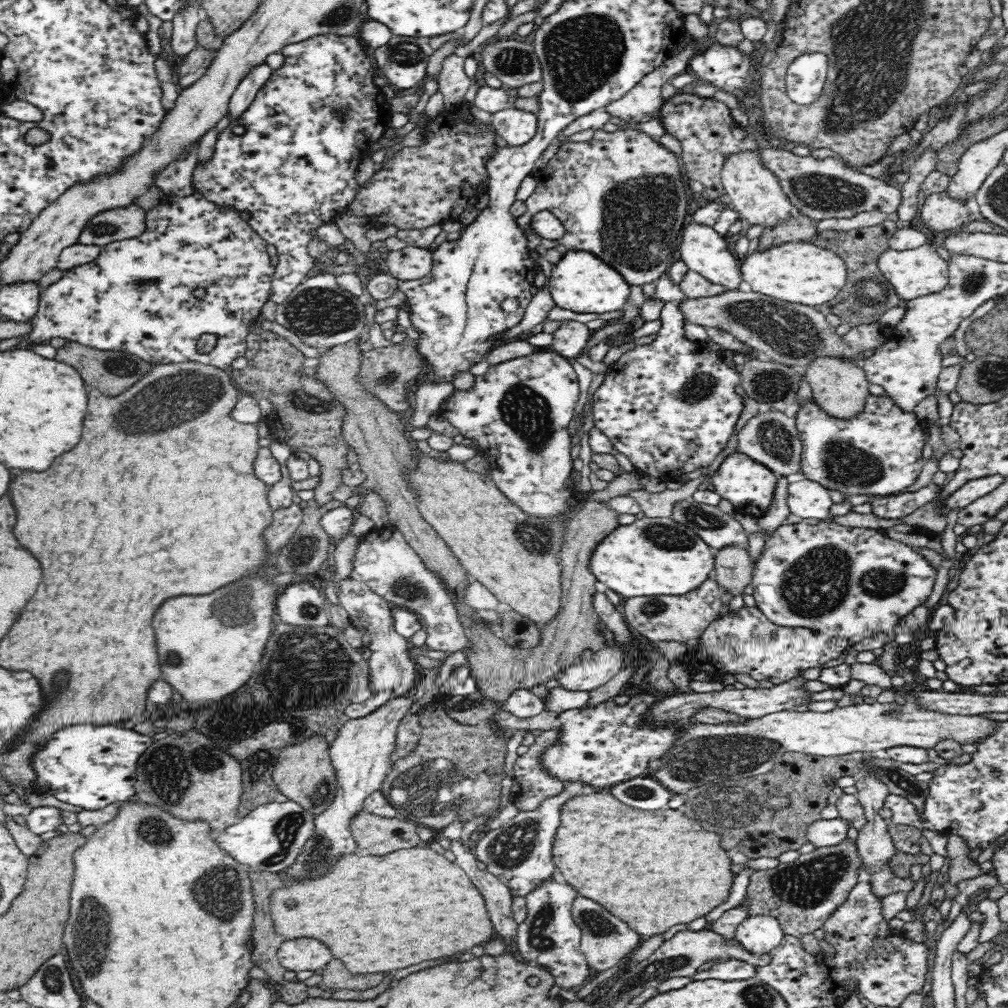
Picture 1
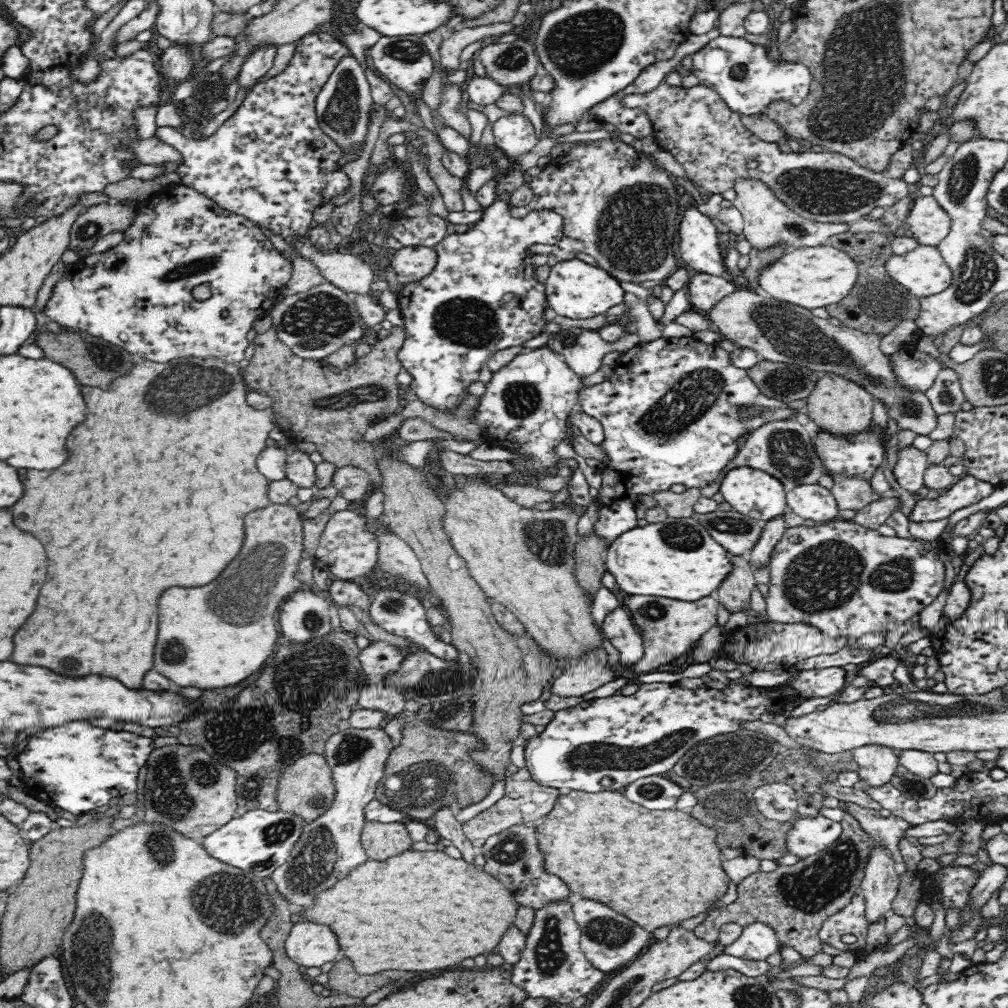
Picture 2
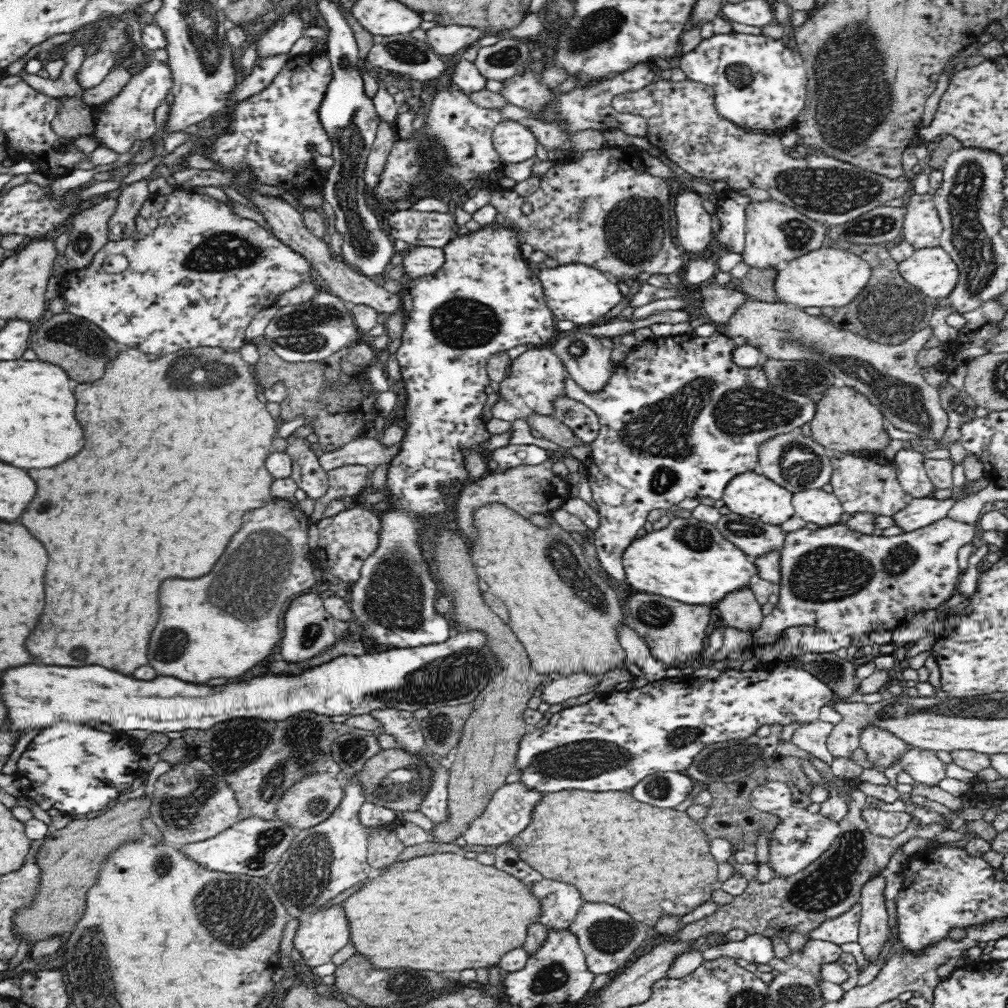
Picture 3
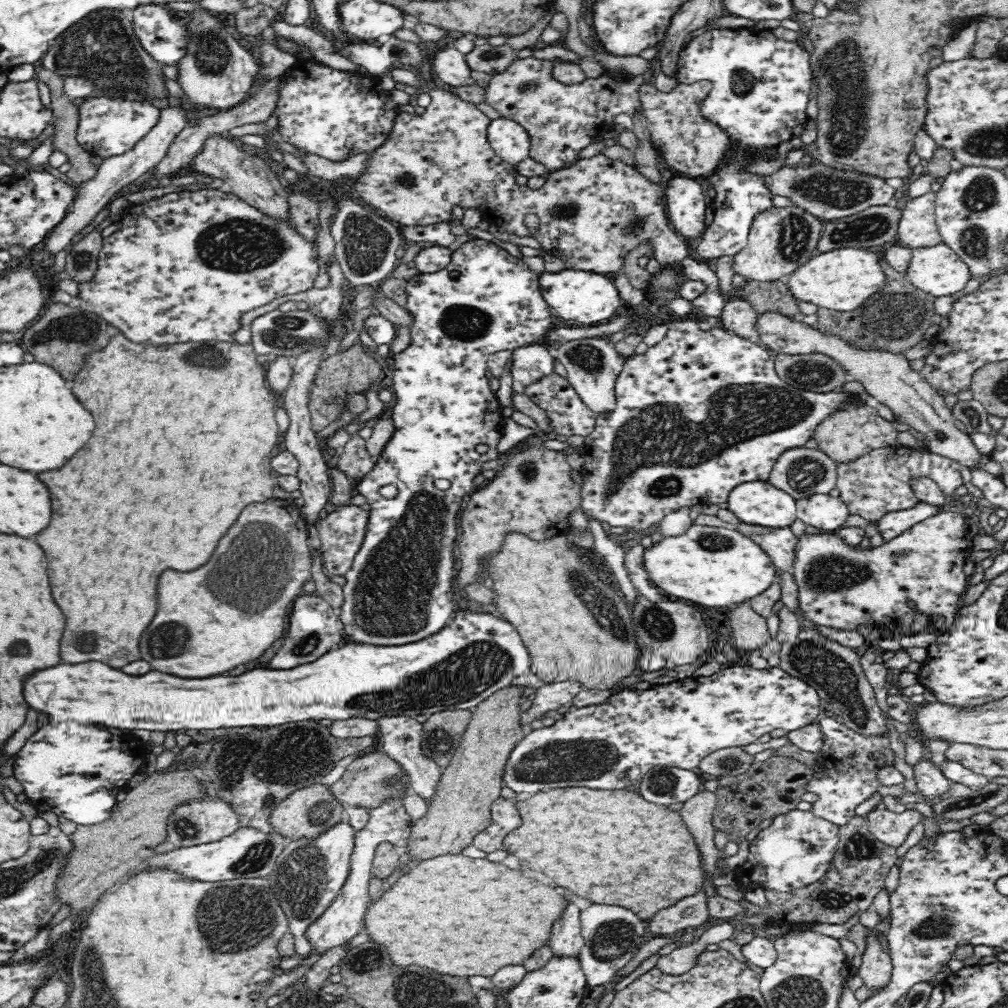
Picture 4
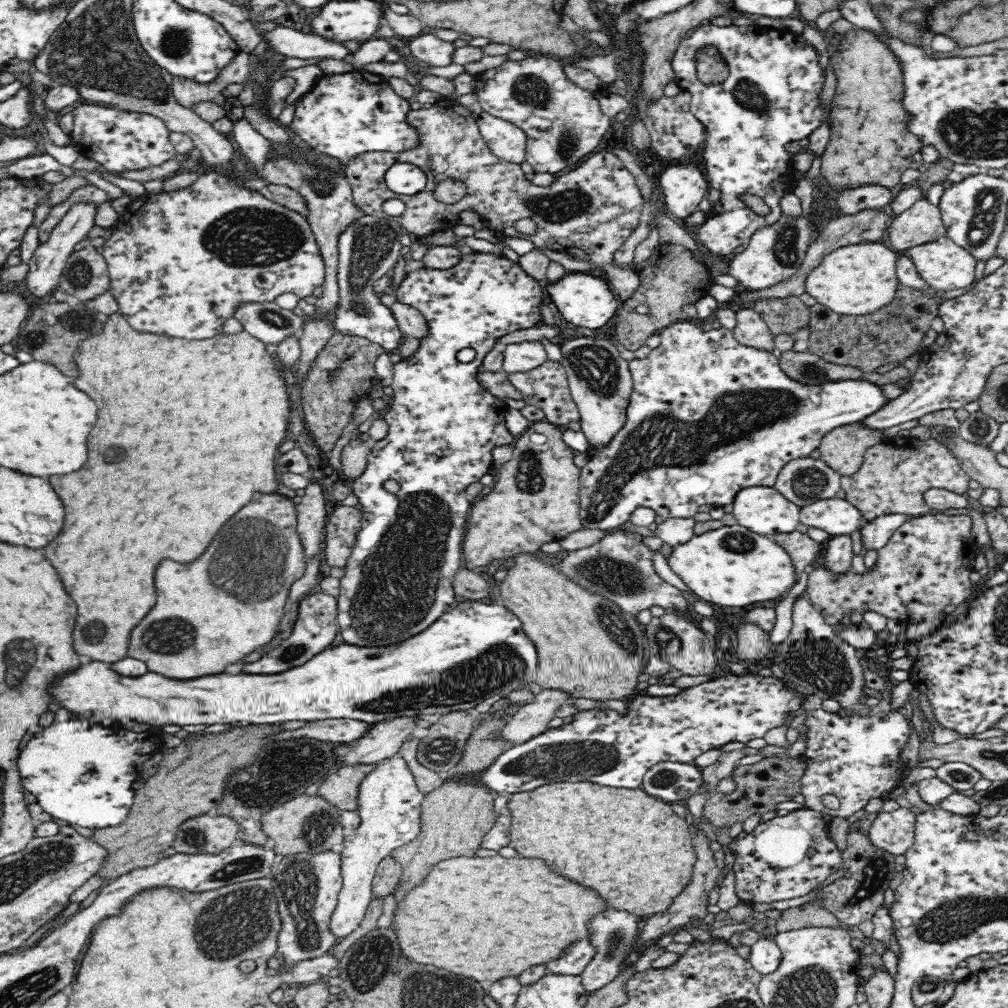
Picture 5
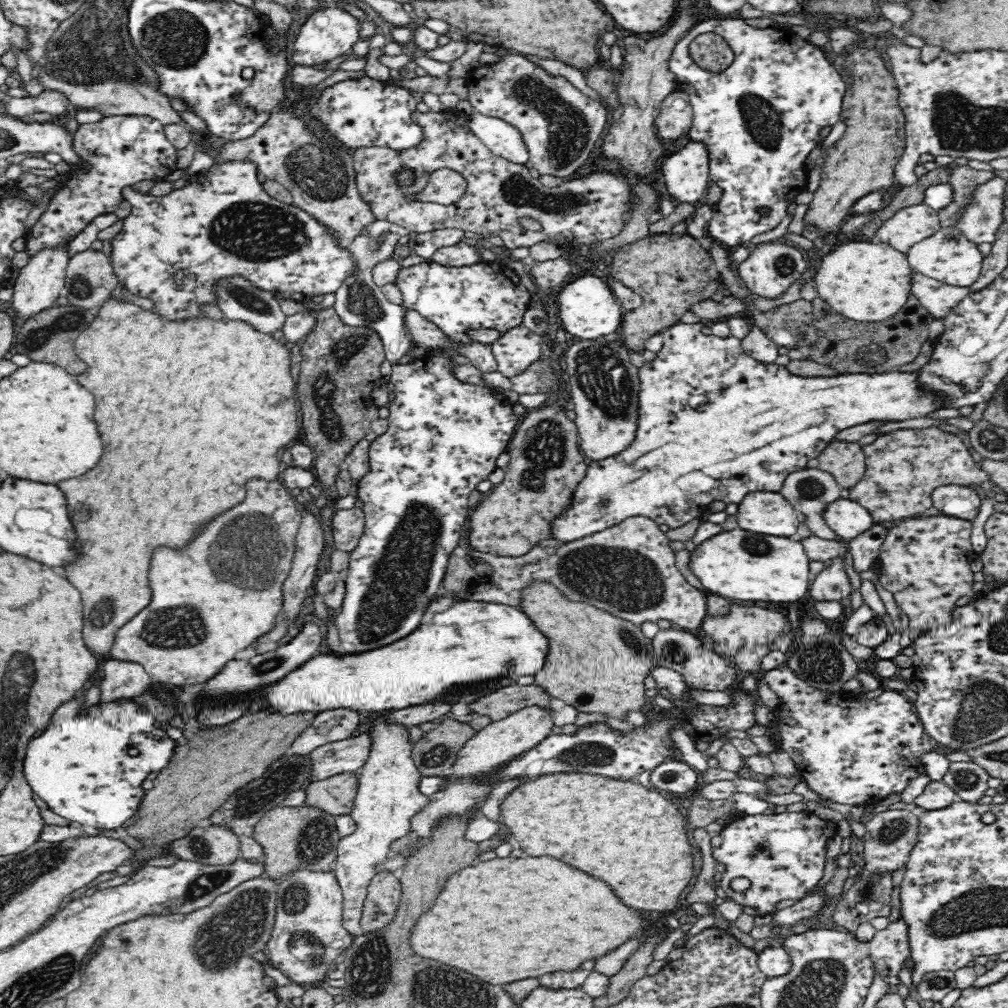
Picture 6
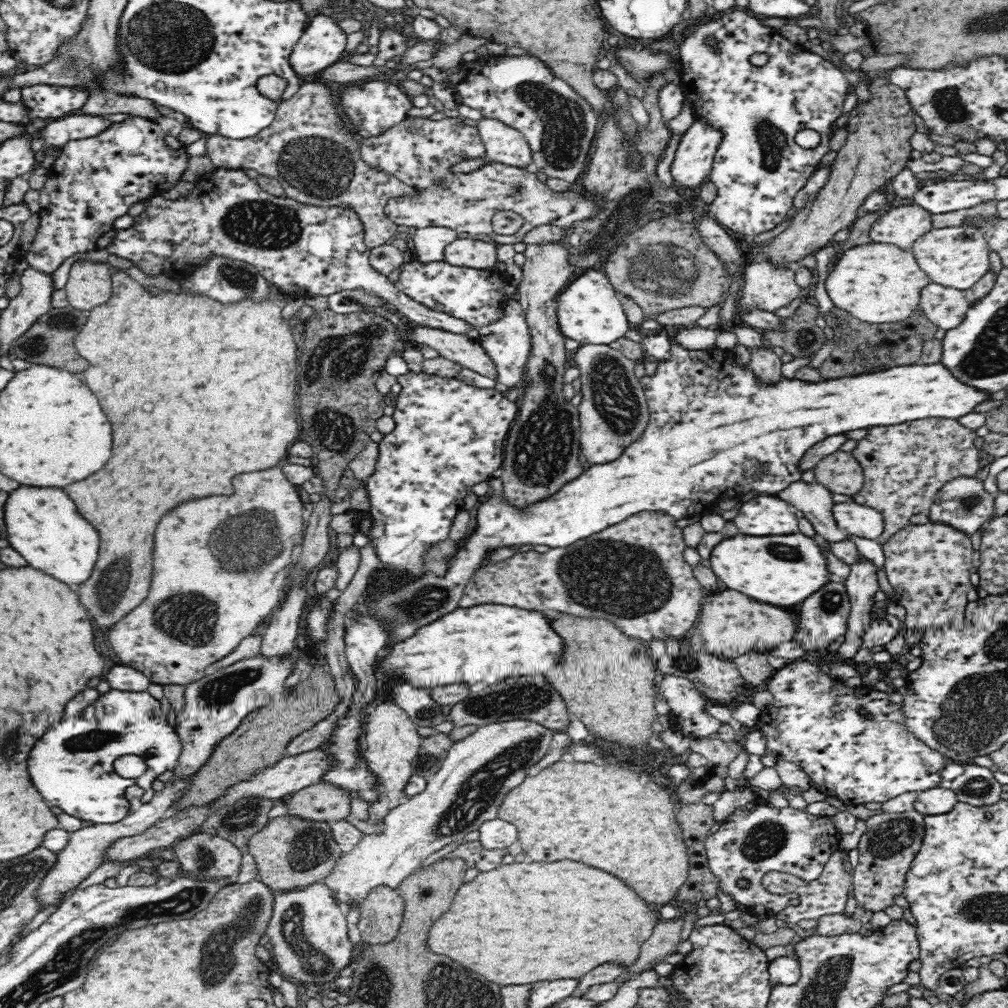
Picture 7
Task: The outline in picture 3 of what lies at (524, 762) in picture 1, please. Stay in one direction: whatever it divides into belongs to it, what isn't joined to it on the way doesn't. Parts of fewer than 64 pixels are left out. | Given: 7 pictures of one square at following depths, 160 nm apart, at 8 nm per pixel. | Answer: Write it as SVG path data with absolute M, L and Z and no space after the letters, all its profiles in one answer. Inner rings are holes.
M521 780L506 783L494 792L486 810L478 818L468 822L462 836L470 846L498 846L502 842L512 841L532 822L534 809L543 800L542 792L531 789Z

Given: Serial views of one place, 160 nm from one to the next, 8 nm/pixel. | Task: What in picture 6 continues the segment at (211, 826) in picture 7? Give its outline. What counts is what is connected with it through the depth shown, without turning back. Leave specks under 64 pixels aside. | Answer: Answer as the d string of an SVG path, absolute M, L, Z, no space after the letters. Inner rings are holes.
M292 754L278 756L266 770L260 775L260 778L250 780L242 788L233 792L228 801L213 812L207 822L211 824L221 824L234 831L240 841L240 855L246 860L254 862L265 862L264 849L253 837L253 832L258 820L264 816L264 812L282 805L286 796L294 790L306 790L312 782L312 761L309 754Z

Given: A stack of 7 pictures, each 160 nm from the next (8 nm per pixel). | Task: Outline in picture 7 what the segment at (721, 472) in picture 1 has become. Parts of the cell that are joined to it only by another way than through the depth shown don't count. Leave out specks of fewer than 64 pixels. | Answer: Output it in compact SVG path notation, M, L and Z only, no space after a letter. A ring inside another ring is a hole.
M760 494L742 502L733 522L741 534L768 537L799 533L796 507L777 495Z

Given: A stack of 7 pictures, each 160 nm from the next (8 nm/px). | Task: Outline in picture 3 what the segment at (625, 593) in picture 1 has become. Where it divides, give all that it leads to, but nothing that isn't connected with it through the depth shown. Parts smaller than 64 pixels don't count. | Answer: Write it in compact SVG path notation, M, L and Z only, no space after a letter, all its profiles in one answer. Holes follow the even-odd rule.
M693 516L676 517L671 519L666 528L652 530L642 537L637 537L624 550L622 565L625 576L624 584L630 587L631 592L654 594L683 604L710 606L725 598L726 594L749 586L749 578L757 571L757 567L746 560L744 552L723 538L714 525L701 522Z

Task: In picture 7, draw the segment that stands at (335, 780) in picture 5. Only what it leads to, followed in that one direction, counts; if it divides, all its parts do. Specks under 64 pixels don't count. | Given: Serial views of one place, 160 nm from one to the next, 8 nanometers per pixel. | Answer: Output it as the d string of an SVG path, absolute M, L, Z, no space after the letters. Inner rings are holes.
M324 781L292 793L292 798L286 803L291 816L328 823L342 820L351 812L349 792Z

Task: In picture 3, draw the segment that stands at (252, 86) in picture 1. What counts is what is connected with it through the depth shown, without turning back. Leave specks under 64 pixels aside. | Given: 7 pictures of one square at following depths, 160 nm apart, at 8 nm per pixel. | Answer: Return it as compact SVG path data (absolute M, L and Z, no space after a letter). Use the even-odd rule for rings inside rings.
M297 13L288 14L282 21L268 29L256 43L258 60L288 54L298 38L303 36L304 29L304 24Z

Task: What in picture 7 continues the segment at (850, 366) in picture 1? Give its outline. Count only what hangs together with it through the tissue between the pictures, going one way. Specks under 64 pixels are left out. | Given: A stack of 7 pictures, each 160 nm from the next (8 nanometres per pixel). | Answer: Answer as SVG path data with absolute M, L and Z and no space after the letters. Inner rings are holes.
M838 450L822 458L813 468L818 482L833 494L856 494L864 484L863 468L851 452Z

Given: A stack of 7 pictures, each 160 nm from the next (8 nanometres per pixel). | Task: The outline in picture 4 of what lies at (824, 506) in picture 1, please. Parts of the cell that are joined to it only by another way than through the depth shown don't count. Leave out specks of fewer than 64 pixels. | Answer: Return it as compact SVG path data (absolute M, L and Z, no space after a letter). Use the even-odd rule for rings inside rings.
M813 494L797 499L795 503L797 517L823 532L838 532L849 514L845 503L828 494Z

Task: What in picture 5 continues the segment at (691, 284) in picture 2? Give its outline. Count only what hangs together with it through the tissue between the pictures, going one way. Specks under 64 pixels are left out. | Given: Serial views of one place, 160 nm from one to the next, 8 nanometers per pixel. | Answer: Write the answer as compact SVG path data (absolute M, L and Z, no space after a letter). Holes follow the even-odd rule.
M741 306L735 315L737 322L733 329L733 335L738 342L760 350L772 351L775 348L772 332L762 317L754 312L754 309L750 306Z

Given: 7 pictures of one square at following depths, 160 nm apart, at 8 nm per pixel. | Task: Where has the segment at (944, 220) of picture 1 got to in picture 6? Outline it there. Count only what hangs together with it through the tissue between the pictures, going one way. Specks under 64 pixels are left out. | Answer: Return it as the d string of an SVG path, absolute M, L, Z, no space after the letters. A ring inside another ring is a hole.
M922 203L895 212L881 224L874 239L907 253L917 242L936 234L941 228L938 210Z

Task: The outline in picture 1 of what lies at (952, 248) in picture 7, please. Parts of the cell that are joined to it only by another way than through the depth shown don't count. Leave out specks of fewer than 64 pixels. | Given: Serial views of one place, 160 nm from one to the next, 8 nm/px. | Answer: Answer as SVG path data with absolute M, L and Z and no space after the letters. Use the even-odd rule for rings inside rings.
M928 243L908 250L889 248L878 256L877 267L898 298L904 302L927 294L934 294L942 290L949 281L946 261L938 255L936 248Z

